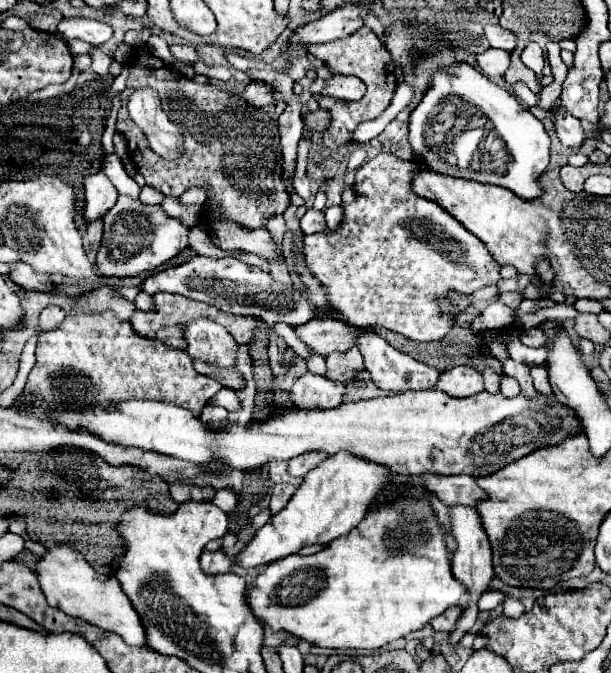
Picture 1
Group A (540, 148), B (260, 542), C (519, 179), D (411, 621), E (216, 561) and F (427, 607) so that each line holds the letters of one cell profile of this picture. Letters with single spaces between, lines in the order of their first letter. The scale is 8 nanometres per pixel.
A C
B
D F
E

